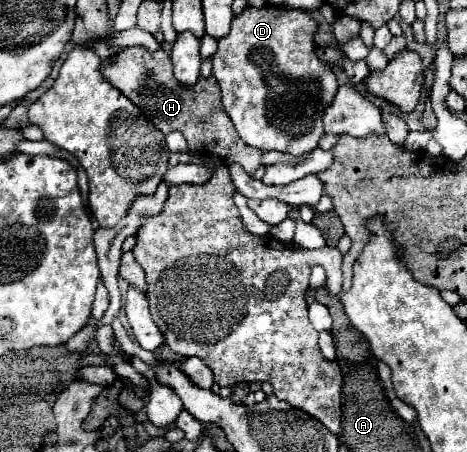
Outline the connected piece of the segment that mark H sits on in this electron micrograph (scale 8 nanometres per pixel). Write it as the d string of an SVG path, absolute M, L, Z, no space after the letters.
M141 46L123 48L119 52L117 64L103 68L103 76L127 98L131 98L137 104L137 108L143 112L143 116L147 116L163 134L169 134L171 130L179 130L185 136L191 150L217 156L223 164L237 162L249 175L260 167L263 152L239 140L235 126L231 124L231 118L221 106L219 84L213 76L207 78L201 76L195 86L183 88L183 84L179 84L171 72L169 54L165 50L149 52Z

